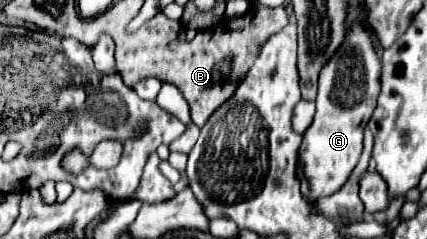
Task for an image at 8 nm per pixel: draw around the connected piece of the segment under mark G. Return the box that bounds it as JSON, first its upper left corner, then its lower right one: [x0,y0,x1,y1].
[301,23,379,197]

